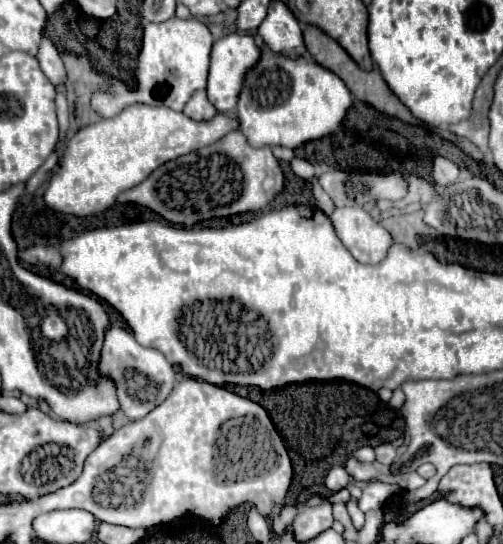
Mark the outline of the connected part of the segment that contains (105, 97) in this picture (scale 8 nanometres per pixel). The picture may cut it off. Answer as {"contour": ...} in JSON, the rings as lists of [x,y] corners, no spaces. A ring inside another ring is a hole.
{"contour":[[[172,17],[164,23],[146,23],[142,49],[138,55],[138,91],[128,91],[128,87],[116,79],[108,81],[108,93],[94,93],[92,97],[94,111],[102,117],[114,117],[132,103],[166,105],[174,111],[182,111],[198,89],[206,89],[212,45],[214,37],[210,29],[196,17]]]}

